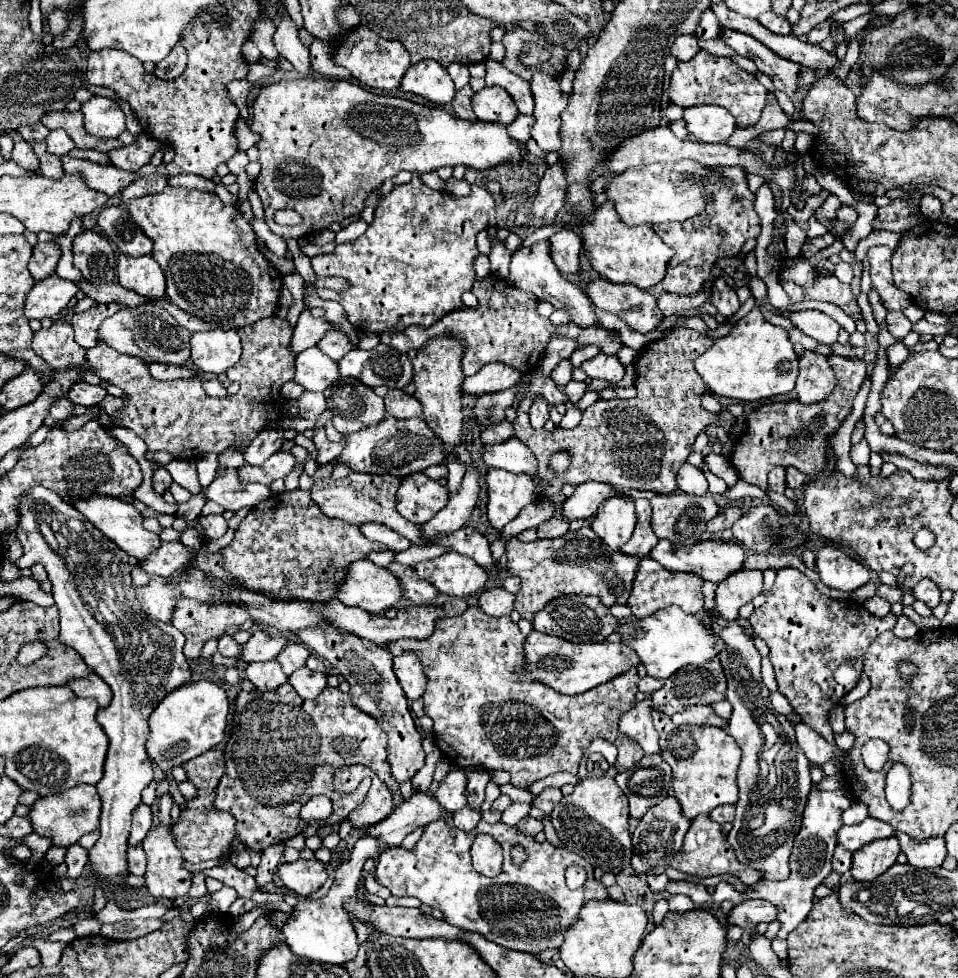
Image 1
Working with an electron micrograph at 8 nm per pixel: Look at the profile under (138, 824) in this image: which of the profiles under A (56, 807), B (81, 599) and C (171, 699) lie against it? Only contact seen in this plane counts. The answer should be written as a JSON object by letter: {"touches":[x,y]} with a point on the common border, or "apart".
{"A":"apart","B":{"touches":[131,823]},"C":"apart"}

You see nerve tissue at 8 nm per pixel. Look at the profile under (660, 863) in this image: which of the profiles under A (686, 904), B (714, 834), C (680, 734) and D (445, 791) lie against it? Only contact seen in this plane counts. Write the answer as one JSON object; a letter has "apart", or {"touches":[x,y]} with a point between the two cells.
{"A":"apart","B":{"touches":[682,843]},"C":{"touches":[681,808]},"D":"apart"}

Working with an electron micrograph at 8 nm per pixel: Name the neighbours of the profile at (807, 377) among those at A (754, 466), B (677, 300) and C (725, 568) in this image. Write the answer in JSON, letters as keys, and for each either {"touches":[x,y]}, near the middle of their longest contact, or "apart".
{"A":{"touches":[832,390]},"B":"apart","C":"apart"}

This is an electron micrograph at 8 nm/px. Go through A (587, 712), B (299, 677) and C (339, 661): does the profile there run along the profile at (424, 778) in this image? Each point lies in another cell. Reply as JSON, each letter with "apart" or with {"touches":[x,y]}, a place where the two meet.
{"A":{"touches":[440,751]},"B":"apart","C":{"touches":[419,769]}}

